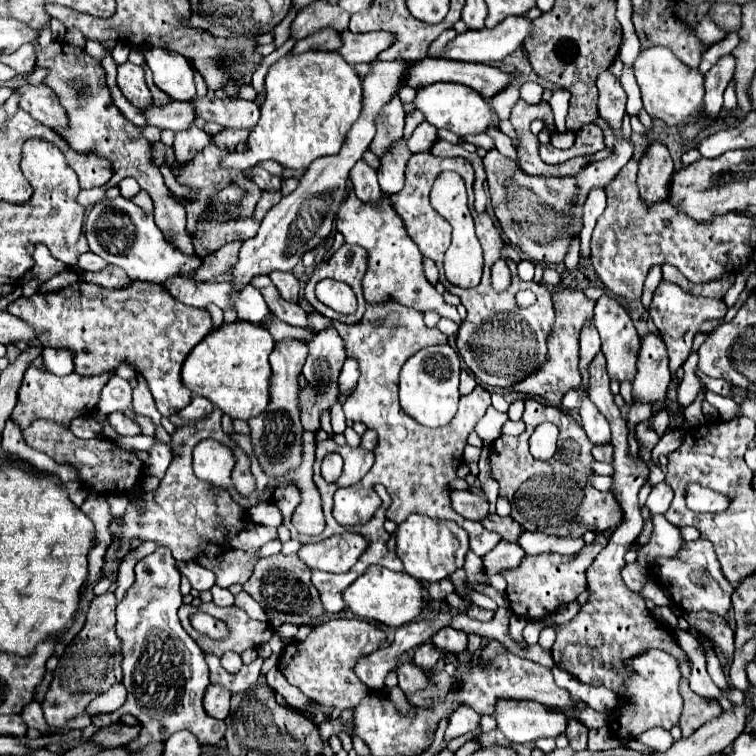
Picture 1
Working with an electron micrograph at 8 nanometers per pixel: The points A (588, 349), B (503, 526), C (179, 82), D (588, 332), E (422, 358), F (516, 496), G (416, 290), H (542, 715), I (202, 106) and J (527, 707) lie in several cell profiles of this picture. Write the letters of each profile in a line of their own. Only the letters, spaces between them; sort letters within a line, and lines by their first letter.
A D
B
C
E
F
G
H J
I

